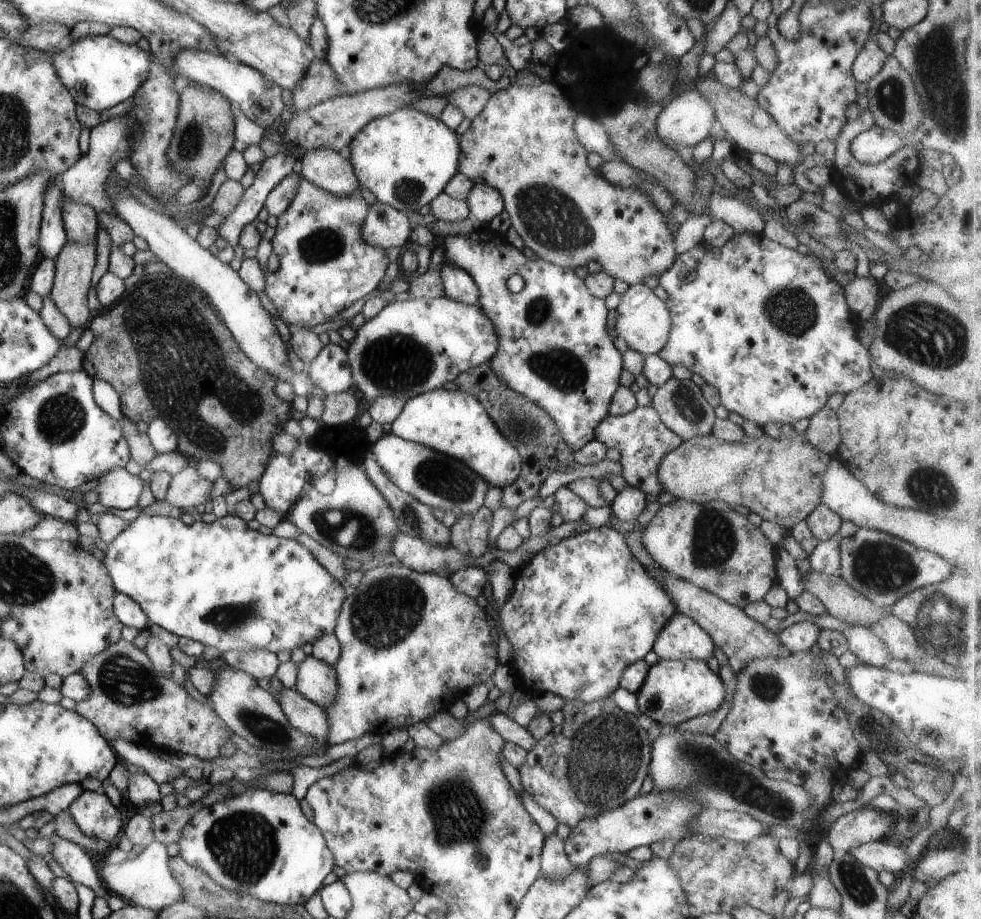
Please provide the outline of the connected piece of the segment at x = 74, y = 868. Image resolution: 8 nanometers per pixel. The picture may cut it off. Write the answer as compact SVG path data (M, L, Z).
M53 833L49 837L52 842L50 857L63 868L74 880L94 890L96 896L107 898L110 891L98 873L98 868L92 863L90 853L84 847Z

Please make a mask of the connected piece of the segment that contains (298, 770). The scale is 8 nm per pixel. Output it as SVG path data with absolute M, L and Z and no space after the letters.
M346 755L328 765L318 768L297 765L292 771L290 771L294 777L291 793L294 795L294 798L297 798L300 801L302 798L305 798L310 785L314 784L319 778L330 776L339 772L342 768L349 767L351 764L355 763L355 758L350 758Z

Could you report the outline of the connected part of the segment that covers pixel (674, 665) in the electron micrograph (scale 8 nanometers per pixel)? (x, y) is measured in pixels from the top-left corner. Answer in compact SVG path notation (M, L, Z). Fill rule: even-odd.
M659 658L656 664L649 665L644 684L642 684L635 695L637 696L638 708L641 714L650 716L654 722L660 724L664 729L667 729L676 728L679 724L691 718L705 715L707 712L714 712L725 699L725 686L726 684L722 682L720 676L708 667L706 661Z

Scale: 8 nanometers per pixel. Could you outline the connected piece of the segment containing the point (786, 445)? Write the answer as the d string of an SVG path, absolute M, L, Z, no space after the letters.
M711 432L683 441L678 448L659 460L658 480L662 483L663 490L673 494L676 499L700 504L717 500L731 507L744 506L750 512L760 515L762 520L776 522L789 530L804 521L822 503L823 472L830 461L831 458L825 452L808 442L806 435L797 432L785 439L775 439L766 434L760 438L748 438L744 435L733 443L724 442Z

